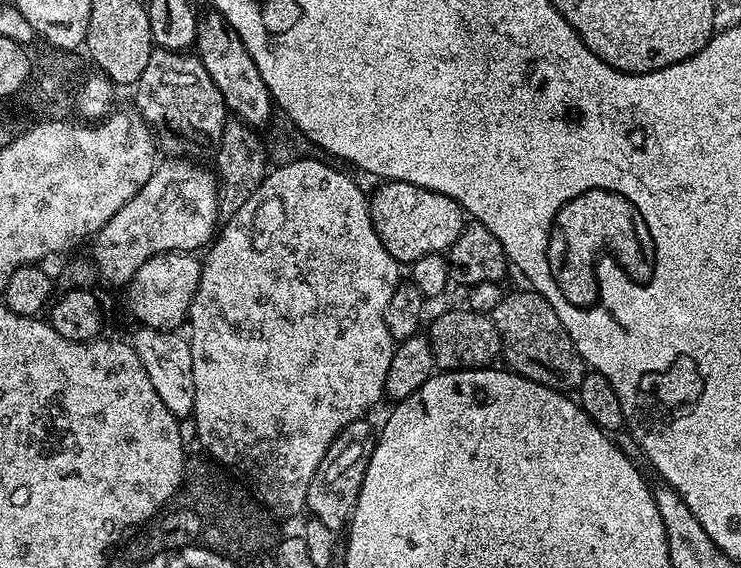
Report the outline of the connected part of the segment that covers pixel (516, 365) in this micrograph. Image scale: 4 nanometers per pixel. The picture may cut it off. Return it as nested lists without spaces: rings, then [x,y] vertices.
[[[536,291],[512,292],[501,299],[500,305],[490,313],[501,336],[502,360],[511,371],[530,378],[555,392],[575,393],[582,386],[586,371],[584,360],[578,354],[570,334],[562,326],[554,306]]]

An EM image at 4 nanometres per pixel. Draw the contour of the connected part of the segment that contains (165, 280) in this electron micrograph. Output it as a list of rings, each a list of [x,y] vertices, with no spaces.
[[[167,252],[149,259],[131,281],[125,287],[124,300],[129,314],[136,320],[135,323],[147,328],[162,329],[164,331],[175,331],[180,324],[187,321],[187,315],[197,287],[200,285],[200,278],[203,272],[201,261],[193,253]]]

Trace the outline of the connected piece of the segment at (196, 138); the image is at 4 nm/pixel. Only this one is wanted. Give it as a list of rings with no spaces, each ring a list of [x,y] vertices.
[[[153,47],[150,62],[142,70],[142,78],[134,85],[135,111],[152,129],[159,147],[176,158],[200,158],[215,153],[226,123],[224,99],[214,86],[214,78],[206,74],[199,55],[171,52]]]

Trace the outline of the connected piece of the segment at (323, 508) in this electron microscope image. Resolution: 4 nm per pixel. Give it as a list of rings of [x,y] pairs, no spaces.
[[[364,418],[350,422],[350,426],[346,426],[336,437],[330,450],[326,450],[318,470],[314,470],[314,478],[310,478],[310,490],[306,494],[307,511],[311,519],[322,522],[322,526],[337,534],[343,533],[352,522],[362,478],[376,445],[374,428],[372,432],[368,422]]]

